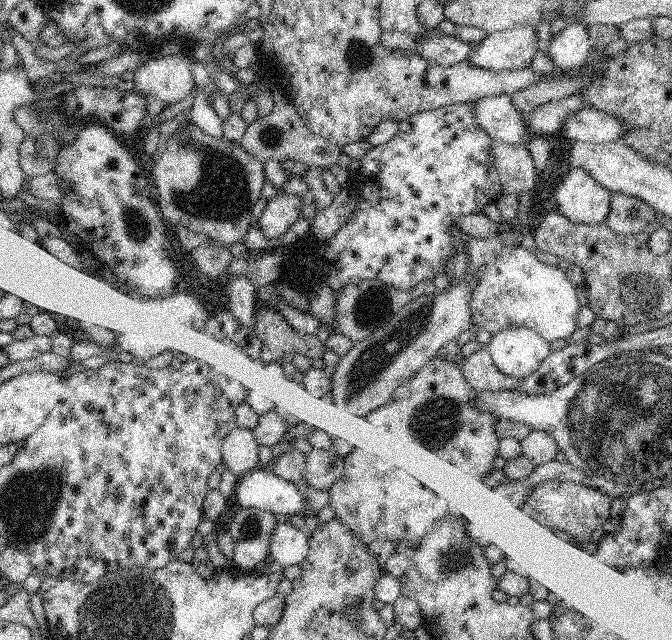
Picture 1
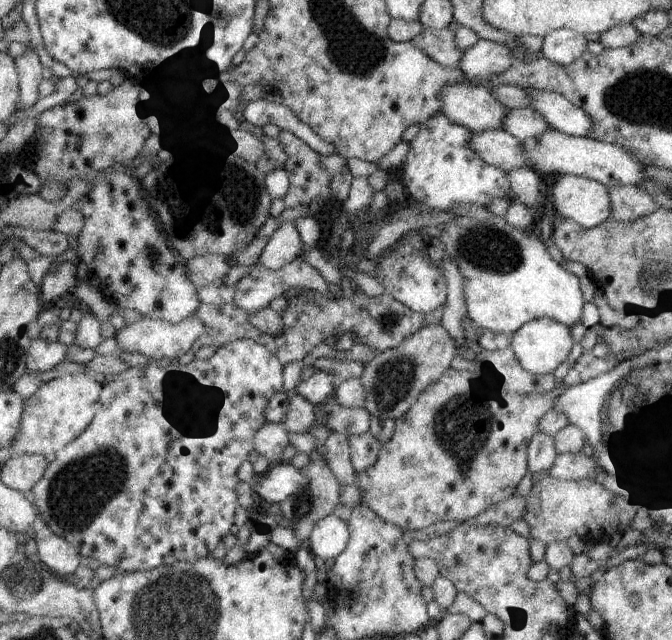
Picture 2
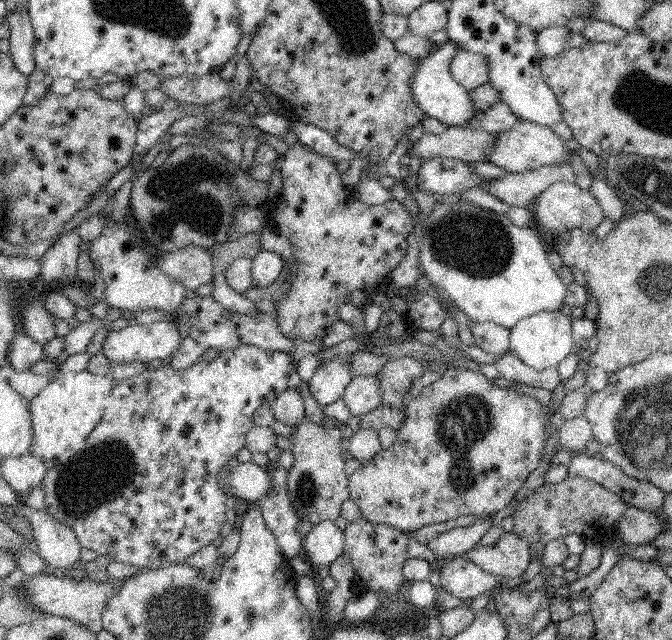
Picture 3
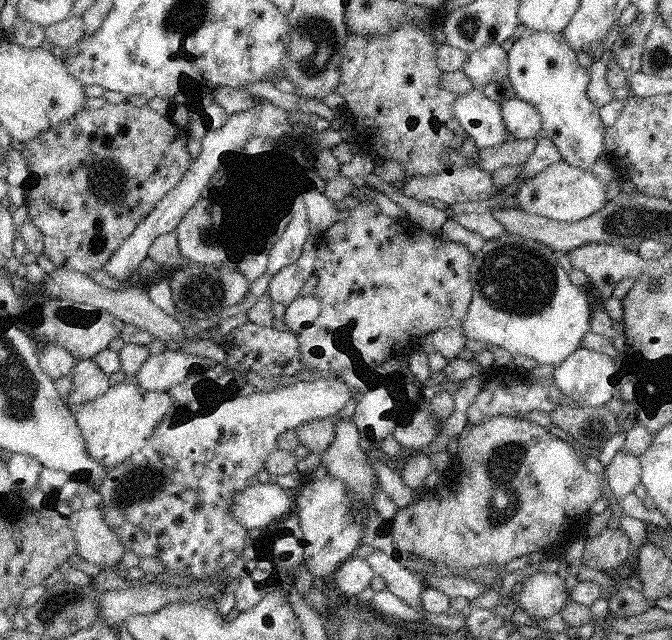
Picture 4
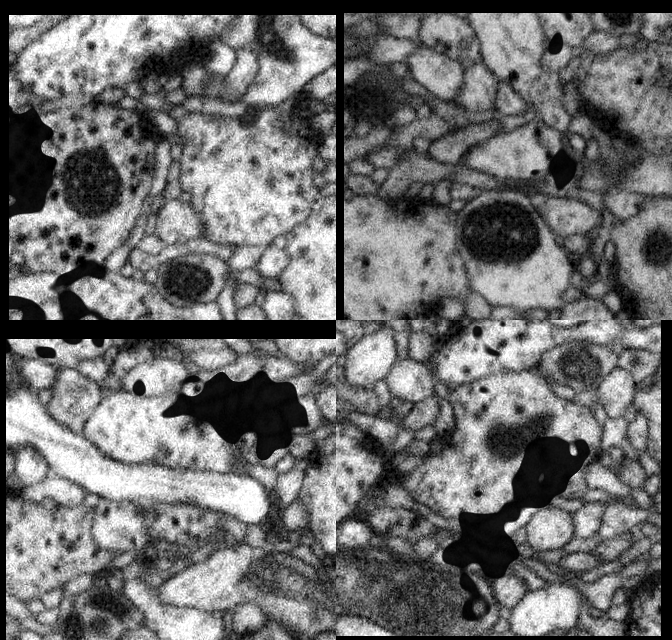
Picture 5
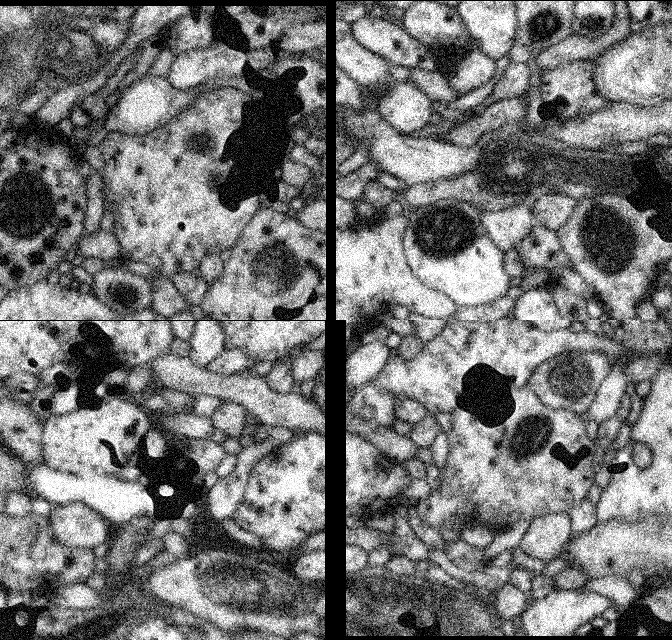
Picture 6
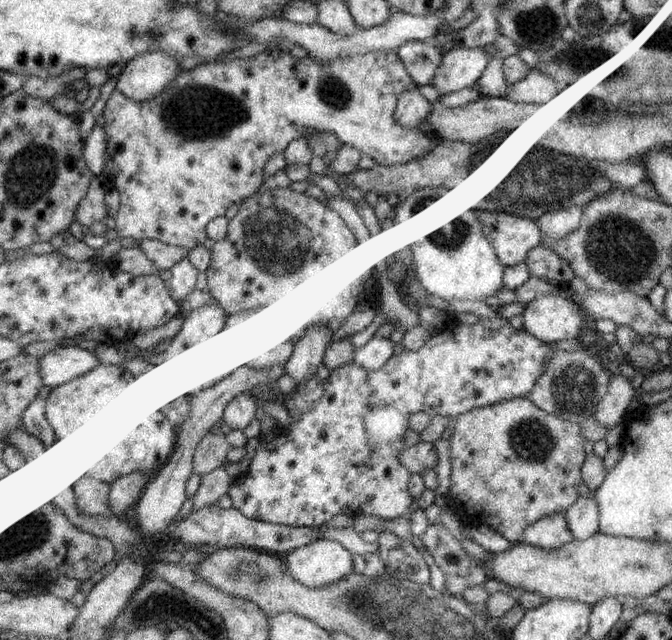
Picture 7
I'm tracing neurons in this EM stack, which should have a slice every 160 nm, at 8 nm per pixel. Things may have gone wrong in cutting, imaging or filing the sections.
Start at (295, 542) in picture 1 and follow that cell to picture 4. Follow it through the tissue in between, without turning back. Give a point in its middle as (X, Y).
(353, 577)

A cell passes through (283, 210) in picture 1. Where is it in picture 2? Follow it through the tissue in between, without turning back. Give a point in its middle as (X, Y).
(285, 247)

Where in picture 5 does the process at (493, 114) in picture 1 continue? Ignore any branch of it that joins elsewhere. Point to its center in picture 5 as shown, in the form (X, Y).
(442, 78)

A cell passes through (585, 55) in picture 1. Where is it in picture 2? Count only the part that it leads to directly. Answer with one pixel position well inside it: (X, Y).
(563, 47)

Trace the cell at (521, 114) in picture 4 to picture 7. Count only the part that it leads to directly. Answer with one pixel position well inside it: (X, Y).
(410, 110)

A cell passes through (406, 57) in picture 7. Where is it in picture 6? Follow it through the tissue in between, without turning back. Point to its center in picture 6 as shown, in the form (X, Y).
(436, 87)

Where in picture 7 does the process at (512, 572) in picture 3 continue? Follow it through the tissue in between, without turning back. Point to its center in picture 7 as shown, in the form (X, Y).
(549, 532)

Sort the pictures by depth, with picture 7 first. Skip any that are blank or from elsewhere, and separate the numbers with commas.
7, 6, 5, 4, 3, 2, 1

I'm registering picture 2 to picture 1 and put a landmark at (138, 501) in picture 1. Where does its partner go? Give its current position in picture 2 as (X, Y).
(179, 498)

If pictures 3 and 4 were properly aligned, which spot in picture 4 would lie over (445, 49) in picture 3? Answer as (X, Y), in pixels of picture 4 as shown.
(515, 90)

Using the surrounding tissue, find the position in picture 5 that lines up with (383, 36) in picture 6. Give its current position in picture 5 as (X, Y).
(438, 30)

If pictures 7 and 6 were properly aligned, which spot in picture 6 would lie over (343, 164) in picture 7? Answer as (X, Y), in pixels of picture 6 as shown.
(345, 186)

